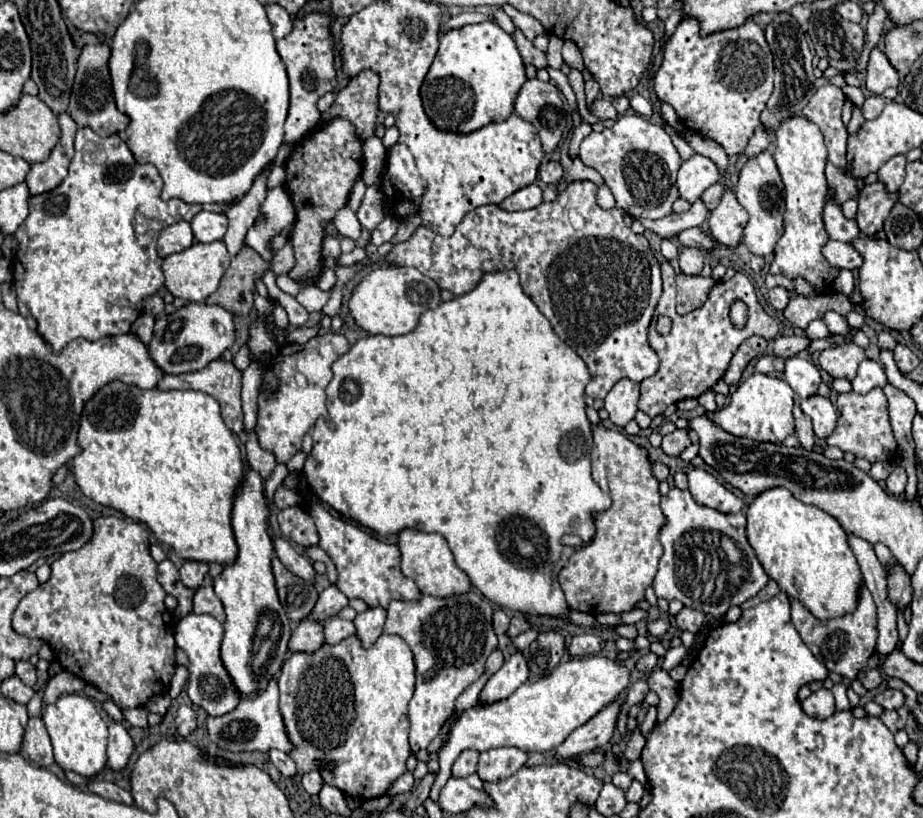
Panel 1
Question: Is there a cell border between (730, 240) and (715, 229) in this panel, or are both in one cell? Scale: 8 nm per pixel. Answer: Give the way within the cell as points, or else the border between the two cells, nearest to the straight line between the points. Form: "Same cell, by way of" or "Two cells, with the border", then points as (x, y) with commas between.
Same cell, by way of (723, 234)

